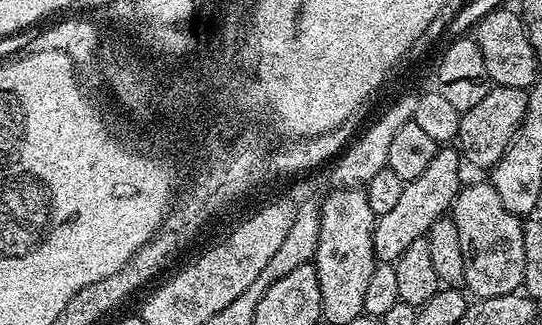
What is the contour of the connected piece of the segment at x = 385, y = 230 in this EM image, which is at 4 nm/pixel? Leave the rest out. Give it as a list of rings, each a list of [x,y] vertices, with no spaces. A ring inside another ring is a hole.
[[[440,147],[437,155],[433,155],[433,163],[425,167],[417,179],[406,182],[403,186],[401,200],[397,207],[375,222],[375,232],[371,234],[375,248],[375,260],[379,263],[394,263],[417,238],[424,236],[438,217],[444,216],[455,204],[455,197],[461,188],[459,181],[459,165],[461,154],[455,147]]]

